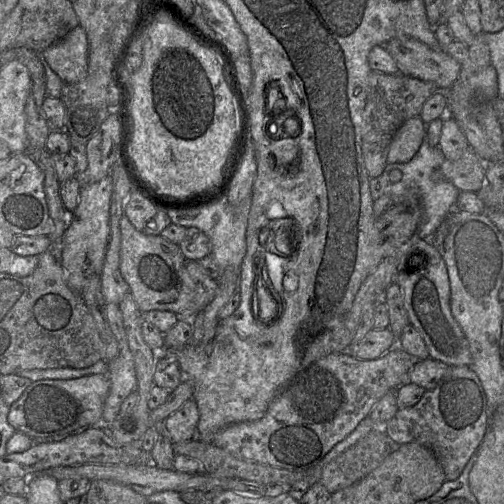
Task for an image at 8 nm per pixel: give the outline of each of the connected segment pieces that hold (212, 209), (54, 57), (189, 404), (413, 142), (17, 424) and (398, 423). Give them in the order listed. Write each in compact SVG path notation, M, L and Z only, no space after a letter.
M228 192L222 194L212 201L203 202L201 204L190 207L177 207L167 211L172 224L182 226L186 229L197 228L209 237L212 244L211 255L214 257L220 268L220 276L222 274L222 271L225 269L239 269L240 275L240 266L246 254L246 230L248 215L251 207L251 202L240 204L236 207L231 206L226 197L227 193Z
M80 25L39 54L43 63L63 82L77 83L87 75L88 40L86 31Z
M194 399L186 401L165 420L172 443L182 443L196 437L199 410Z
M420 117L406 120L395 133L387 154L387 163L406 163L426 140L427 125Z
M104 374L35 381L10 405L7 421L16 431L26 434L34 441L59 441L87 427L101 424L109 391L110 380Z
M452 366L449 371L415 405L398 409L396 414L385 424L386 434L397 444L416 442L429 448L440 464L447 481L456 480L470 458L476 454L486 431L489 428L489 408L482 383L476 373L468 366Z

